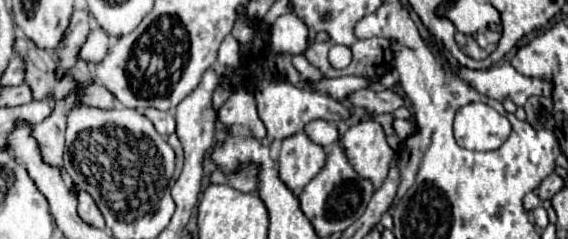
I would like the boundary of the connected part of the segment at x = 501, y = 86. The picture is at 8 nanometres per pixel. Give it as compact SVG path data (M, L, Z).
M496 65L484 71L474 69L460 69L458 73L470 87L474 87L478 93L492 97L496 101L504 101L510 97L516 105L524 105L528 97L540 95L550 97L552 87L546 79L536 77L522 77L512 65Z

